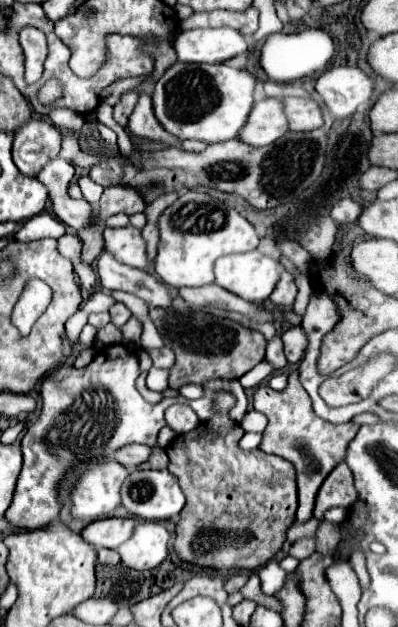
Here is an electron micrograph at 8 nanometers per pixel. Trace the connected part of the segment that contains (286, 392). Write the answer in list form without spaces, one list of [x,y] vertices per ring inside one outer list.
[[[298,370],[290,374],[290,382],[282,392],[272,390],[268,384],[262,384],[254,392],[254,408],[266,414],[268,426],[264,430],[262,438],[262,452],[282,456],[290,460],[296,468],[296,482],[298,482],[298,512],[296,520],[306,522],[312,516],[316,494],[324,482],[324,478],[344,460],[348,442],[356,436],[358,424],[346,422],[346,424],[330,424],[316,416],[312,410],[312,402],[304,386],[300,384]]]

